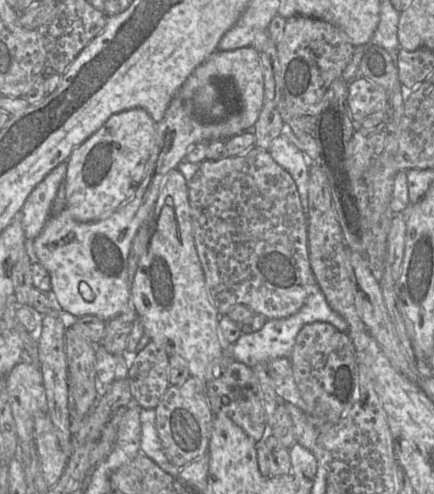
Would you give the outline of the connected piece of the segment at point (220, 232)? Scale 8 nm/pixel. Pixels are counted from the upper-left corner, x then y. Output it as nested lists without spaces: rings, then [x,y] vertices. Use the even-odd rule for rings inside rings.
[[[255,145],[241,155],[219,160],[205,159],[199,164],[198,170],[188,182],[188,199],[191,208],[194,242],[203,269],[206,289],[212,305],[220,316],[226,316],[234,305],[241,304],[249,307],[255,314],[264,315],[269,320],[286,318],[297,313],[309,295],[318,289],[319,286],[309,261],[307,216],[303,211],[296,184],[291,175],[273,160],[268,150]]]

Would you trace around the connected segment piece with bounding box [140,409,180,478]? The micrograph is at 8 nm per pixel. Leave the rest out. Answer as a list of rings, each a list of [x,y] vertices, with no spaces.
[[[142,409],[140,411],[140,454],[144,454],[155,462],[163,471],[177,478],[180,469],[168,461],[157,434],[155,419],[155,409]]]

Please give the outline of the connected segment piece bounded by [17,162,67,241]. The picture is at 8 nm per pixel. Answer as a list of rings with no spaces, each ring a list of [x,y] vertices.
[[[60,163],[39,182],[26,198],[18,219],[21,220],[26,239],[33,241],[52,215],[52,204],[58,188],[64,182],[66,163]]]

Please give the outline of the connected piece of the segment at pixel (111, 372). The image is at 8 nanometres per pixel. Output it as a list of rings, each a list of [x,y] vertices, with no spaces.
[[[102,345],[96,349],[95,366],[98,398],[106,392],[114,381],[128,377],[125,355],[111,354]]]

